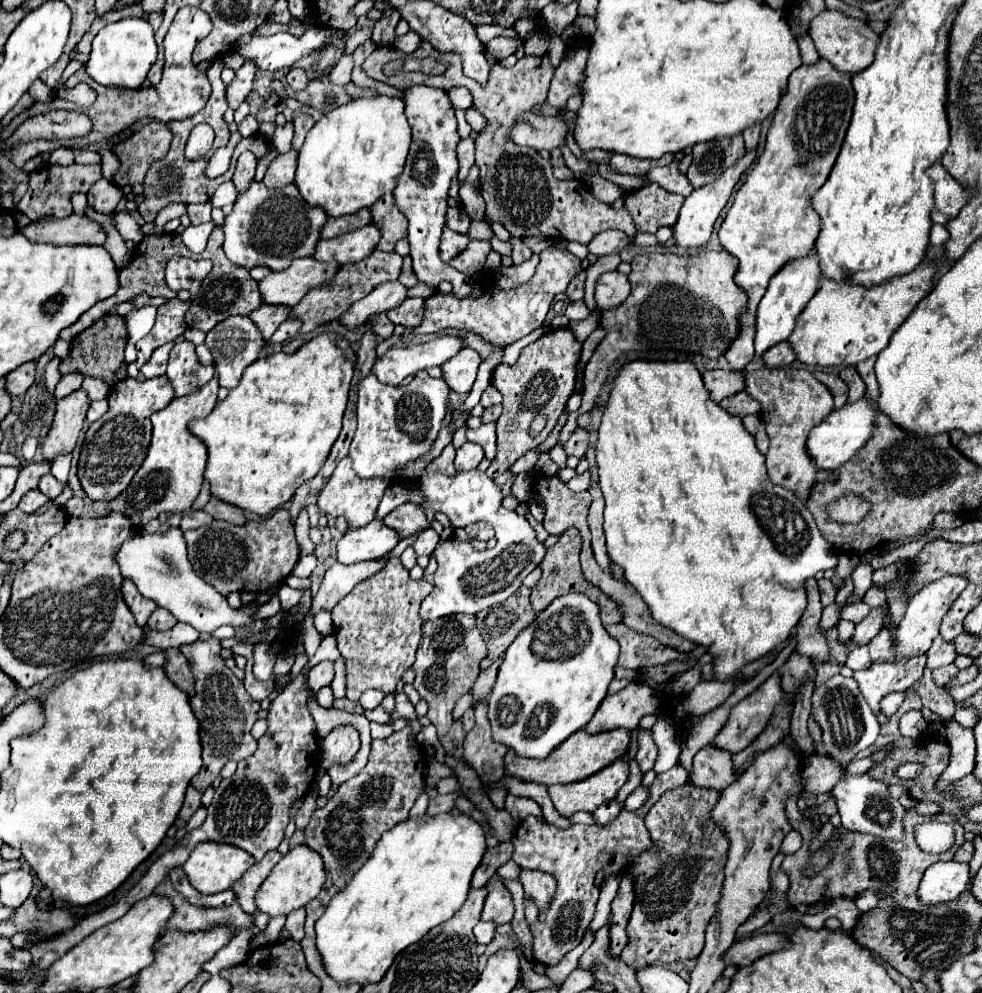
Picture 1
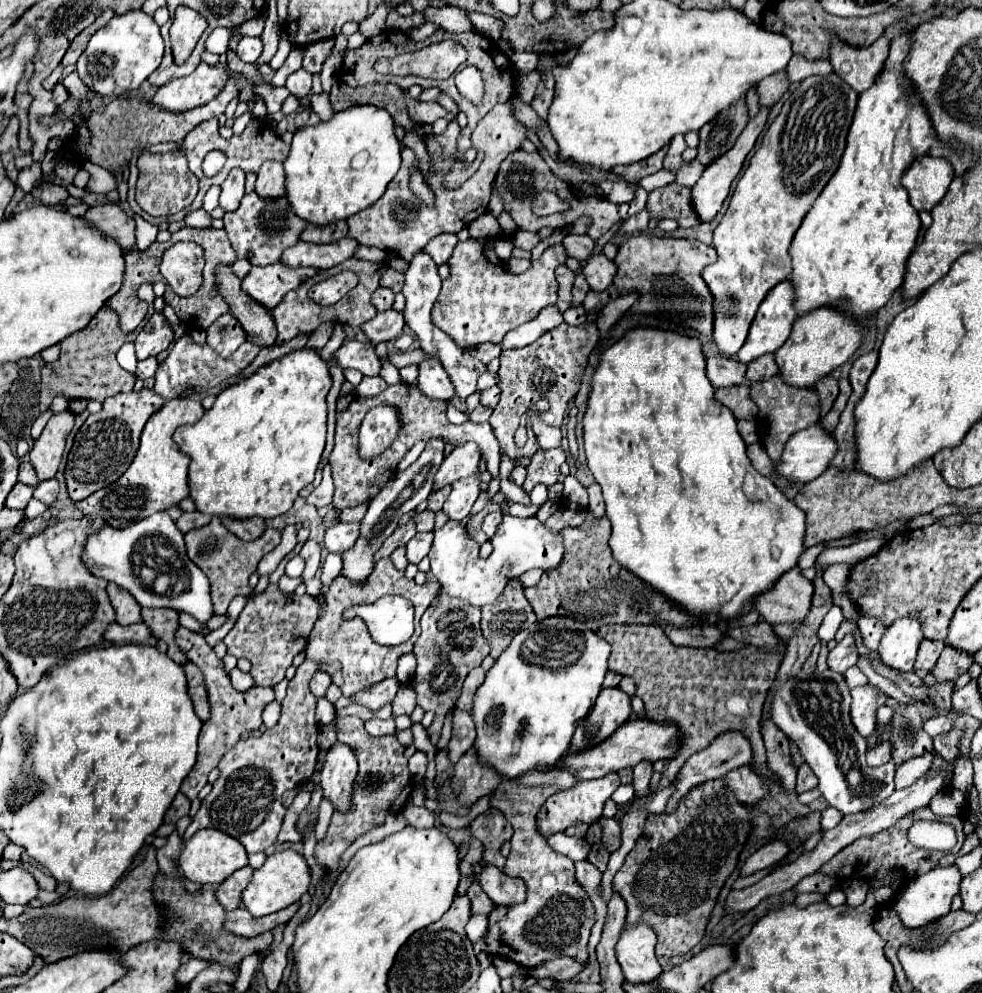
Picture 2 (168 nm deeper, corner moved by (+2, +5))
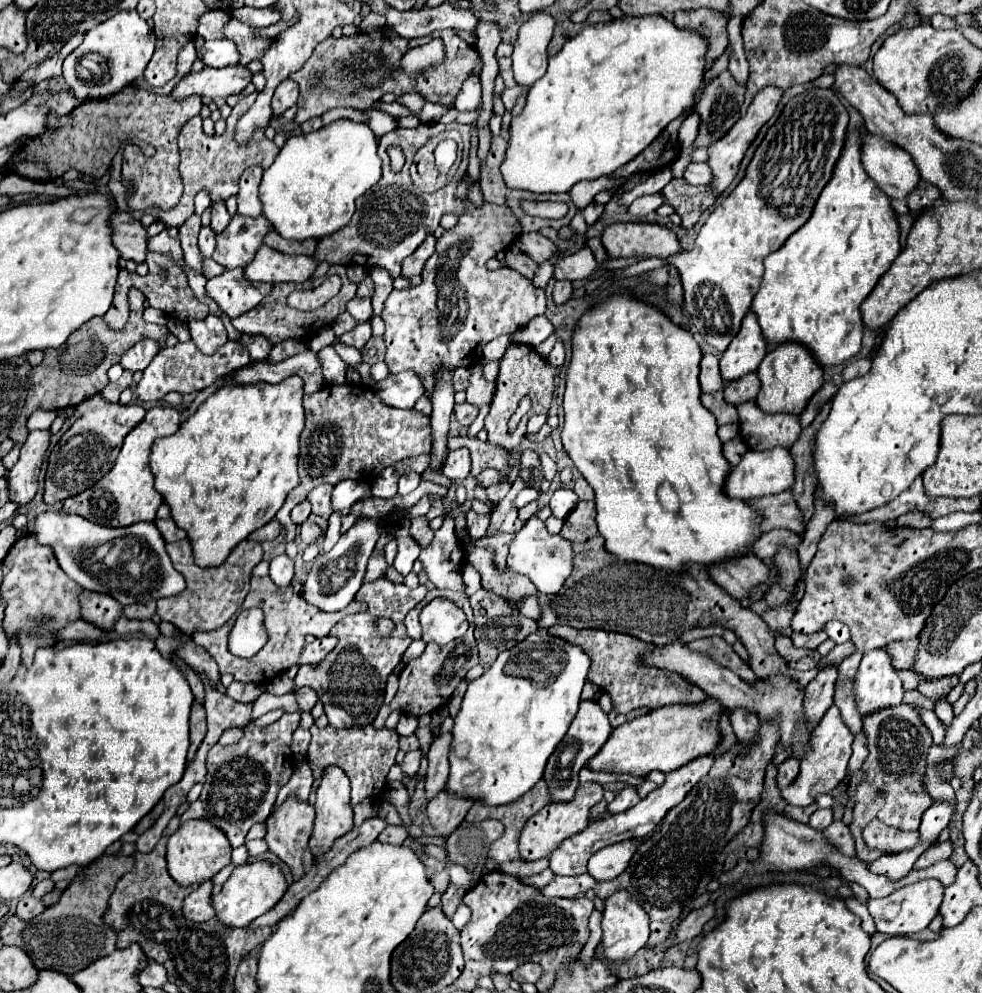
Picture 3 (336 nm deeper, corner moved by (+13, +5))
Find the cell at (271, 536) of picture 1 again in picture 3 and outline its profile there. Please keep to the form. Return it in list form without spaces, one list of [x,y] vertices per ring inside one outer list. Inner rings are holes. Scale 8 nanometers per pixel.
[[[190,539],[168,543],[166,549],[170,553],[174,567],[186,577],[188,587],[182,595],[158,599],[158,611],[156,613],[162,617],[162,621],[170,621],[176,627],[180,627],[180,631],[184,631],[186,635],[194,635],[196,631],[220,629],[228,619],[232,619],[240,611],[244,597],[250,589],[250,573],[262,559],[260,543],[256,543],[256,541],[238,543],[232,549],[232,553],[226,557],[226,561],[218,567],[198,567],[194,563]]]

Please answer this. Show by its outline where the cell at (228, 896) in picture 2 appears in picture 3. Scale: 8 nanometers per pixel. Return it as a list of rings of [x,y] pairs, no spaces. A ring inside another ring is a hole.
[[[204,881],[196,891],[192,891],[184,901],[184,915],[196,923],[212,919],[216,913],[212,905],[212,881]]]

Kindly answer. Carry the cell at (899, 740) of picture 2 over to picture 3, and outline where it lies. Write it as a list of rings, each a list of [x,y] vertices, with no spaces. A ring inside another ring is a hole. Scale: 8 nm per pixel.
[[[900,703],[896,707],[884,707],[870,713],[864,719],[864,733],[868,737],[870,753],[862,765],[862,769],[866,771],[866,779],[862,781],[856,793],[856,807],[850,823],[850,833],[856,839],[858,859],[870,863],[878,859],[882,853],[866,847],[862,839],[862,829],[866,827],[866,823],[870,823],[872,819],[880,819],[886,825],[898,829],[918,829],[922,813],[932,805],[930,795],[920,783],[922,771],[926,769],[924,757],[932,745],[932,735],[926,729],[926,725],[920,721],[918,713],[914,713],[914,709],[906,703]],[[874,791],[886,791],[886,799],[882,799],[882,803],[874,803],[874,799],[870,799]]]

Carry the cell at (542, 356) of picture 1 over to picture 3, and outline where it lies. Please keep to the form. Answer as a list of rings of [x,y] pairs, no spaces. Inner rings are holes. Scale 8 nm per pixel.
[[[510,343],[506,353],[502,355],[500,359],[500,373],[498,373],[498,379],[496,379],[496,393],[494,393],[494,399],[490,403],[490,411],[484,419],[484,429],[488,431],[488,441],[492,445],[498,445],[506,451],[512,451],[520,441],[522,437],[510,437],[508,435],[508,419],[512,417],[512,413],[516,411],[520,399],[524,395],[530,395],[532,399],[532,413],[540,415],[540,413],[548,413],[550,409],[550,403],[552,403],[552,393],[554,393],[554,379],[560,375],[562,367],[556,367],[556,365],[550,365],[546,357],[542,357],[534,347],[530,345],[520,345],[520,343]]]

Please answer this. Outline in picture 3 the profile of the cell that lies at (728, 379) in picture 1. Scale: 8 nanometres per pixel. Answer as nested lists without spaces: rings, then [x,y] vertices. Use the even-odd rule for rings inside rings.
[[[704,355],[700,361],[700,387],[702,393],[716,393],[726,387],[726,381],[720,373],[720,361],[716,355]]]

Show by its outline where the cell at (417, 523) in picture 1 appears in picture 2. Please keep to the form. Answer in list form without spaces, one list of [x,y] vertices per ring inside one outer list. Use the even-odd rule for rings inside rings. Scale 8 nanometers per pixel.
[[[423,511],[423,515],[419,513],[415,517],[417,519],[417,531],[433,531],[433,525],[435,525],[433,517],[435,517],[433,511]]]

